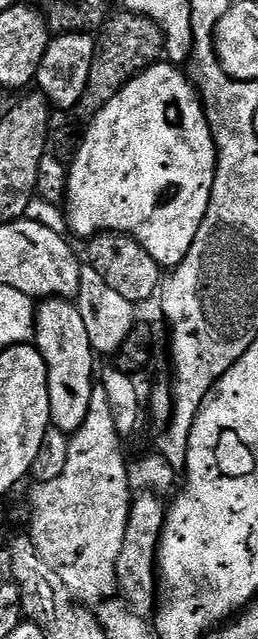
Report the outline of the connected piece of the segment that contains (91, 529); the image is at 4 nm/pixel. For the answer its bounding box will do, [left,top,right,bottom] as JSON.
[27,390,131,597]

